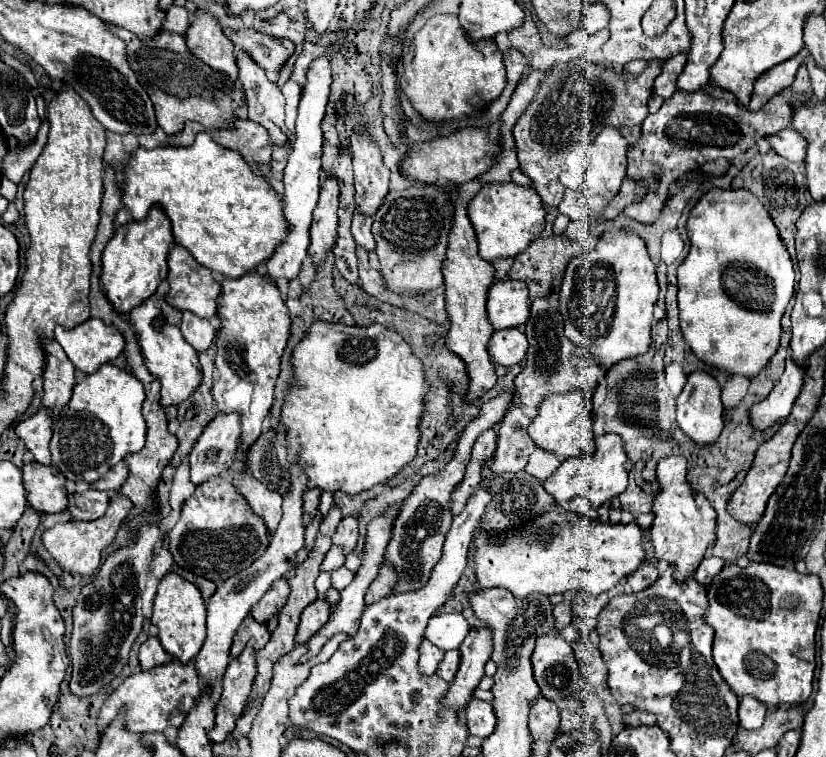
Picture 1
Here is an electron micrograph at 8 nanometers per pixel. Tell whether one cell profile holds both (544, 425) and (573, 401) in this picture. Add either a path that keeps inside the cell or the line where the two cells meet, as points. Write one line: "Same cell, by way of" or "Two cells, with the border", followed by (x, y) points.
Same cell, by way of (553, 421)

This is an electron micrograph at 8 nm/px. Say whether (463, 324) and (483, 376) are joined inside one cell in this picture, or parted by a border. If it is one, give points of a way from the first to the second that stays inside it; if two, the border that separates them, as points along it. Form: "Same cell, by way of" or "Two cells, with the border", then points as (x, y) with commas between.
Same cell, by way of (485, 369)

